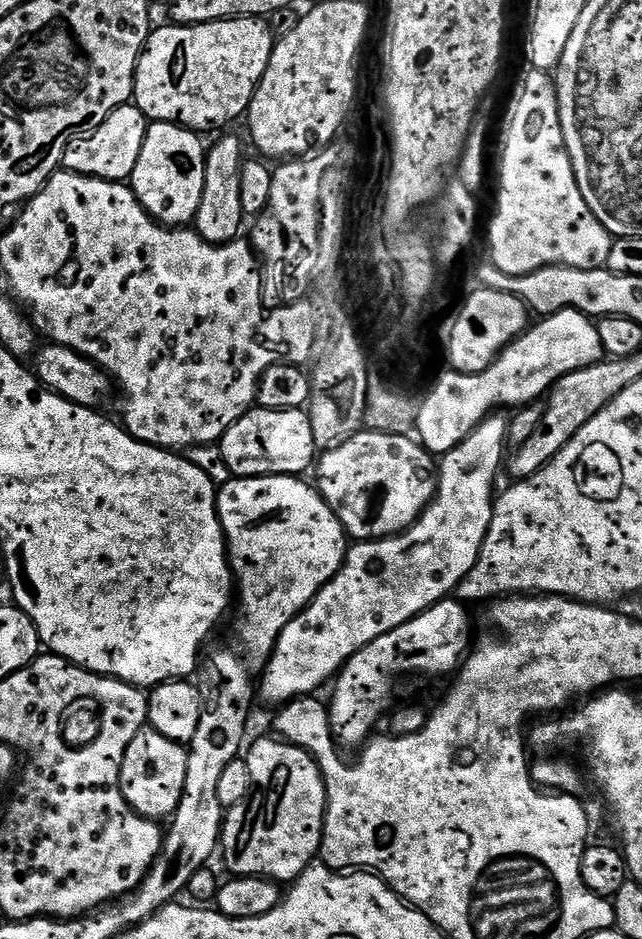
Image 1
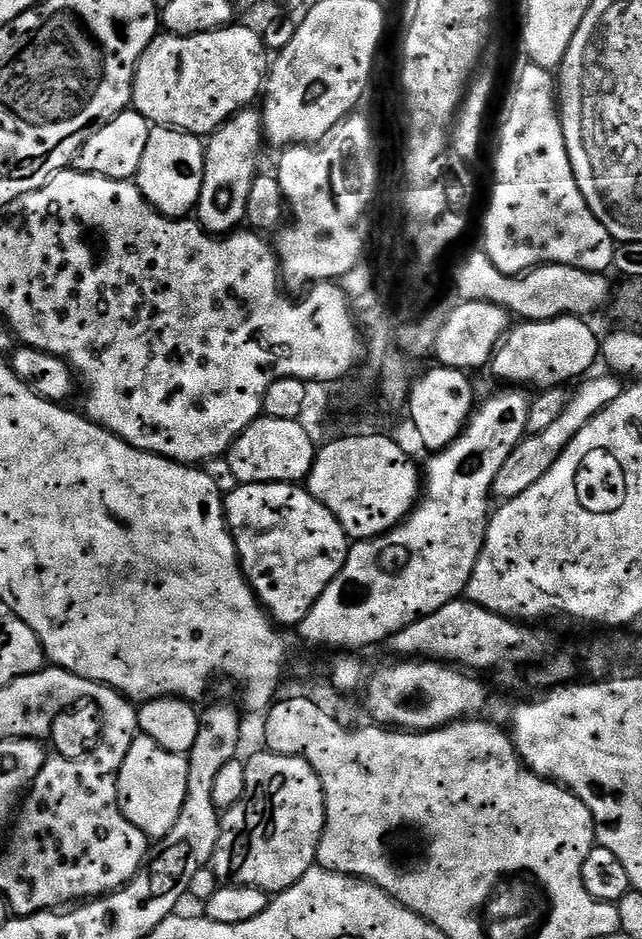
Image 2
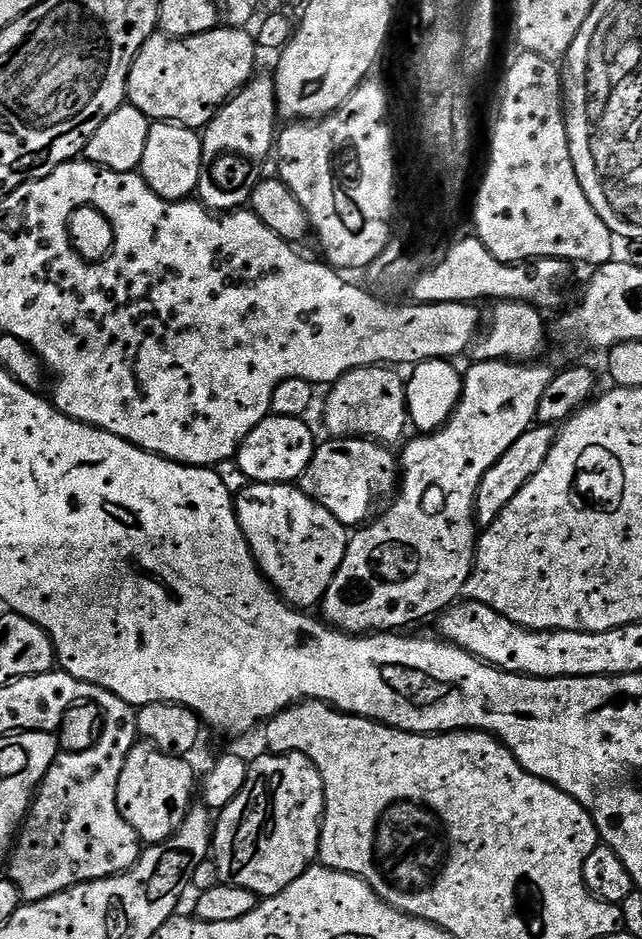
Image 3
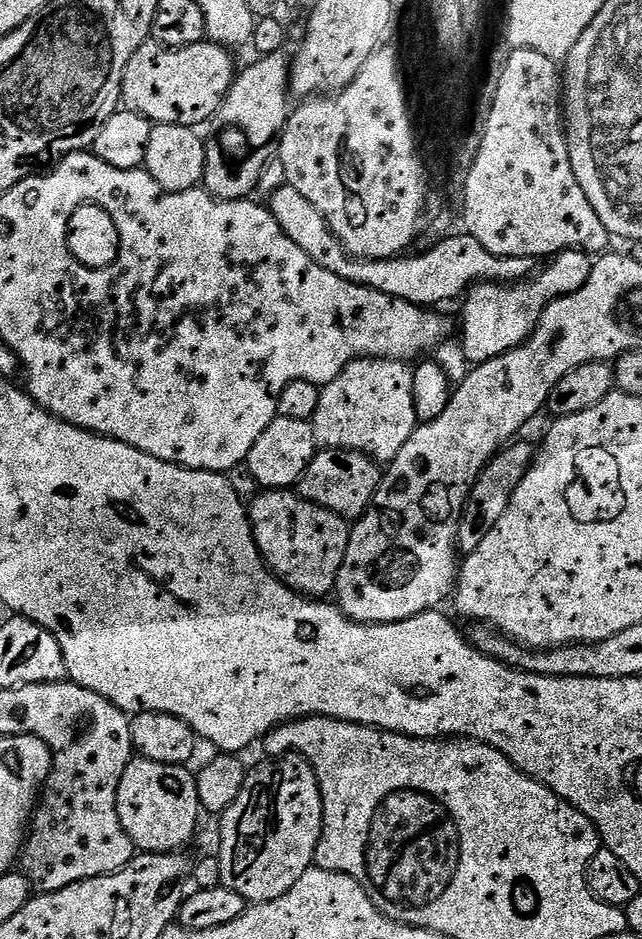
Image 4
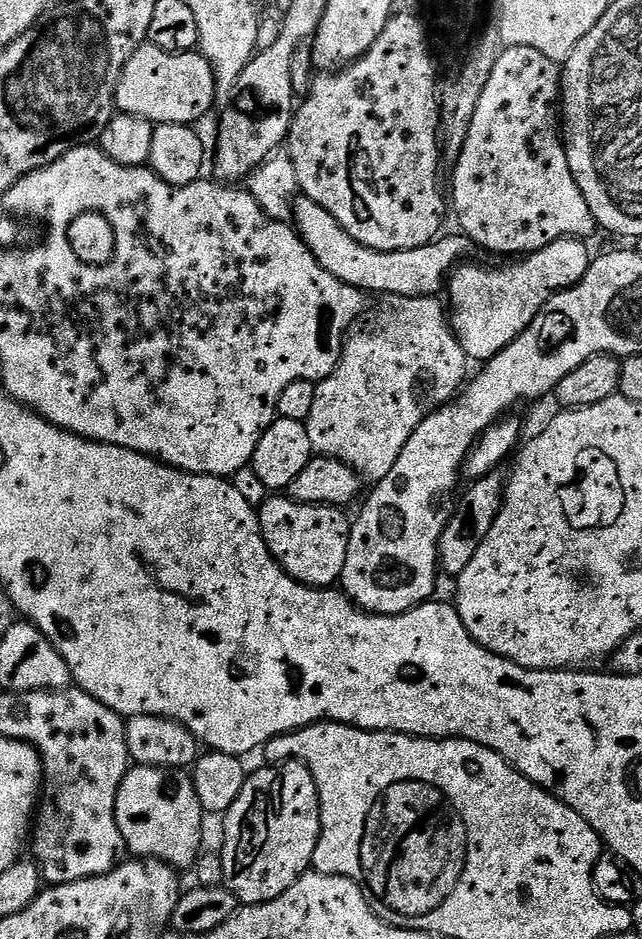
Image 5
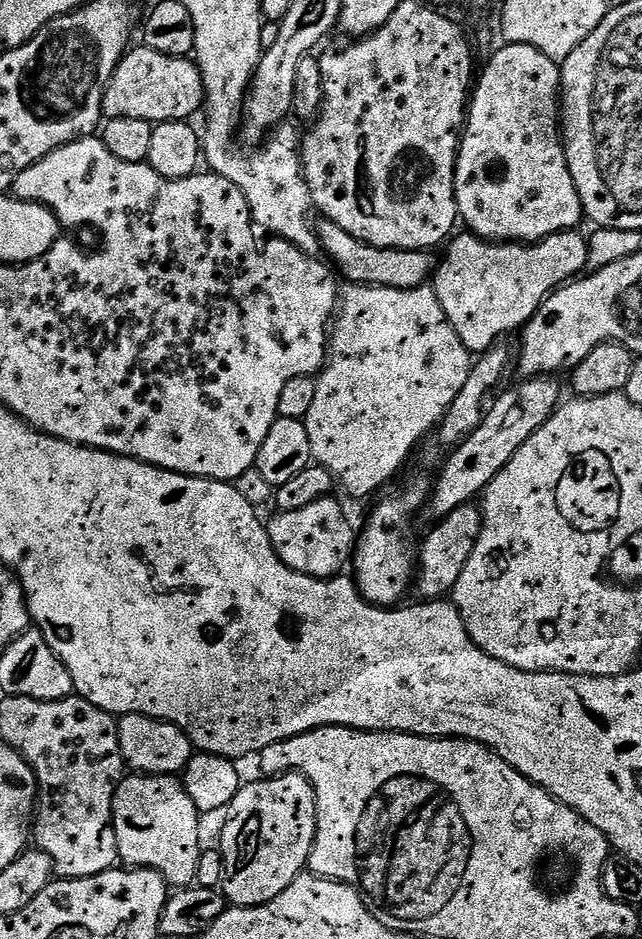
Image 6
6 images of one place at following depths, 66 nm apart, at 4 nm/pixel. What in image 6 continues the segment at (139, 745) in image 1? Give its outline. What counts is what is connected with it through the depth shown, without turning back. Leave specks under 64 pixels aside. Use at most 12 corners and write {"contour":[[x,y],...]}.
{"contour":[[128,774],[119,863],[173,889],[198,874],[202,814],[183,779]]}

